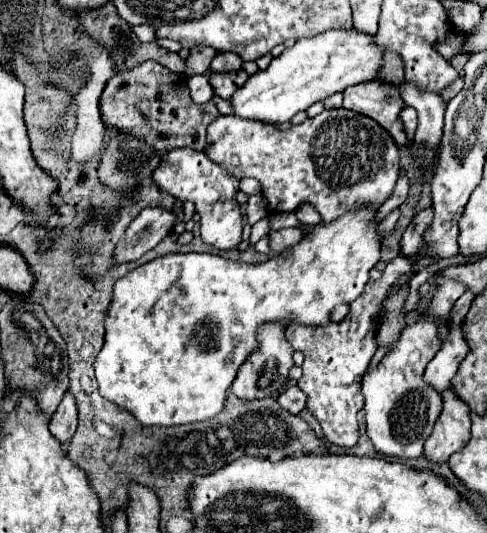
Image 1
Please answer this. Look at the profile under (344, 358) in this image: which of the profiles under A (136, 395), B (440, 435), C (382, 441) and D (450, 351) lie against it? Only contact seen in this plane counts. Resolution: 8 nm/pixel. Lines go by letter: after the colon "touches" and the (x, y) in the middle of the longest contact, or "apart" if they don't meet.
A: touches (309, 326)
B: apart
C: touches (361, 390)
D: apart

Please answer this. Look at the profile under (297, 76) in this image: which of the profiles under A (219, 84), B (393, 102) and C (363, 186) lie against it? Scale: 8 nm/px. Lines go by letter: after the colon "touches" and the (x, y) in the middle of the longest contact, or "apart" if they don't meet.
A: touches (239, 87)
B: touches (359, 82)
C: touches (253, 120)

